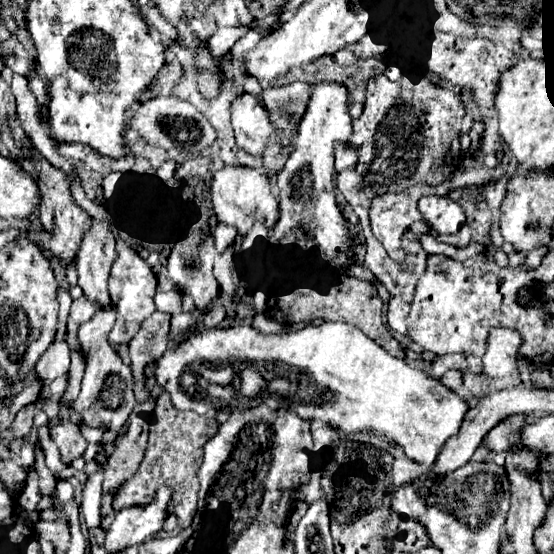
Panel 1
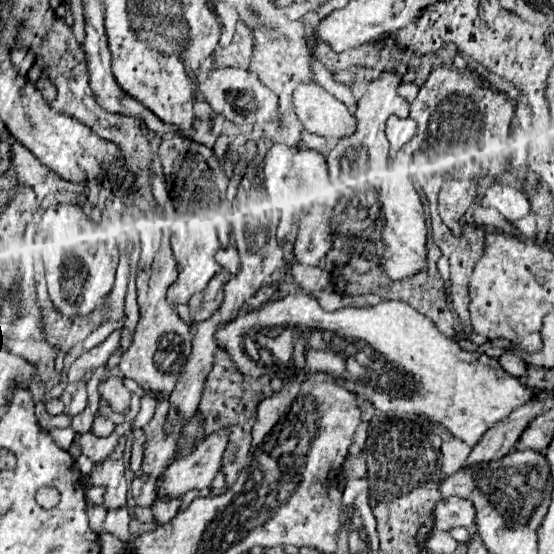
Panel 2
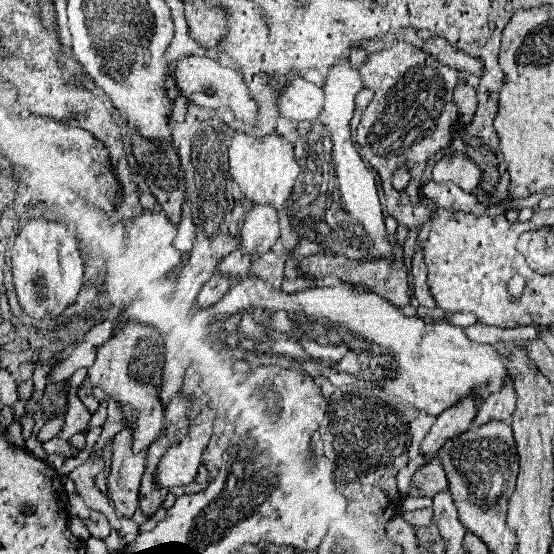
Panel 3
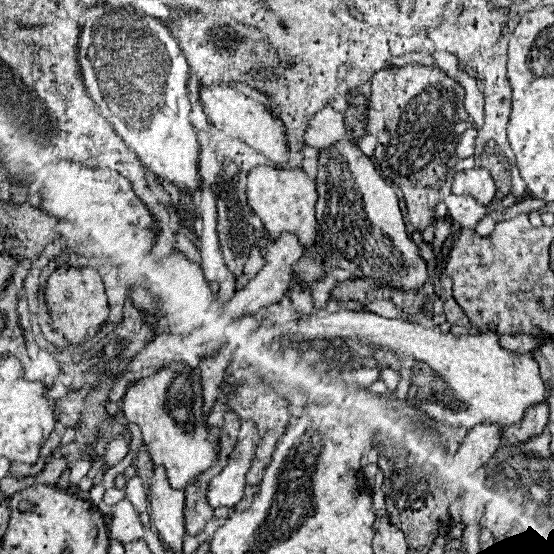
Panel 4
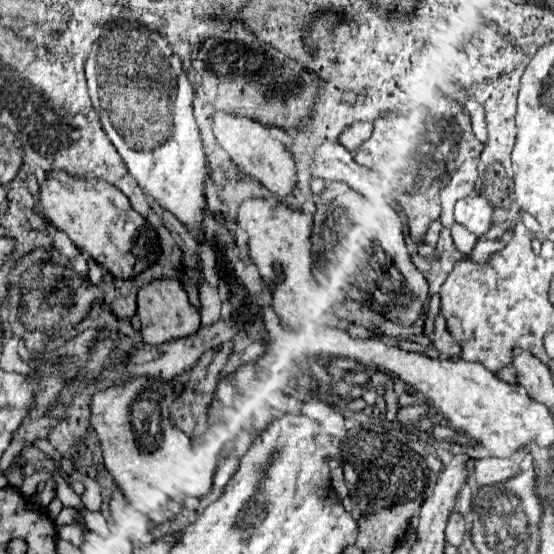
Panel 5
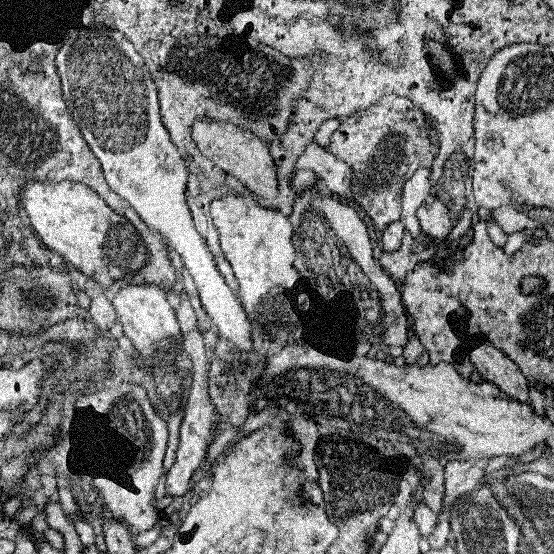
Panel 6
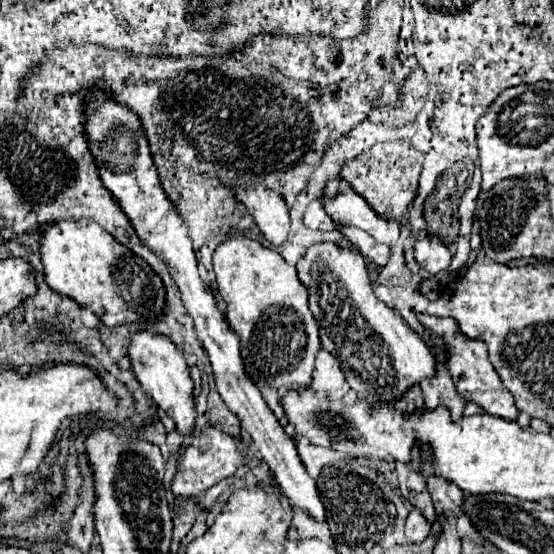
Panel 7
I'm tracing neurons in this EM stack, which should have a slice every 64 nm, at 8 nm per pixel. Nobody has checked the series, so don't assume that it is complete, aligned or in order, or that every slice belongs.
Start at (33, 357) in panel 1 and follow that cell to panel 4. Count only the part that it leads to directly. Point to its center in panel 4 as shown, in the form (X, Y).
(77, 297)

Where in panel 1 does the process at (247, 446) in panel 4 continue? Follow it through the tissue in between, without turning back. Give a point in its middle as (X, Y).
(132, 525)

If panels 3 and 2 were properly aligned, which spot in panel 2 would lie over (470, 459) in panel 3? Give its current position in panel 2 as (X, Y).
(502, 490)

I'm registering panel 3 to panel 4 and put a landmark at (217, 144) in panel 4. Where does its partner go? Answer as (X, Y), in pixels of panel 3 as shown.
(202, 115)

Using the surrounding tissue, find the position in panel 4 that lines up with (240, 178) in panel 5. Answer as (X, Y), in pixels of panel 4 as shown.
(245, 156)

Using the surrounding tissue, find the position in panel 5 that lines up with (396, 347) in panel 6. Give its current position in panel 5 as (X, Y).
(429, 344)

